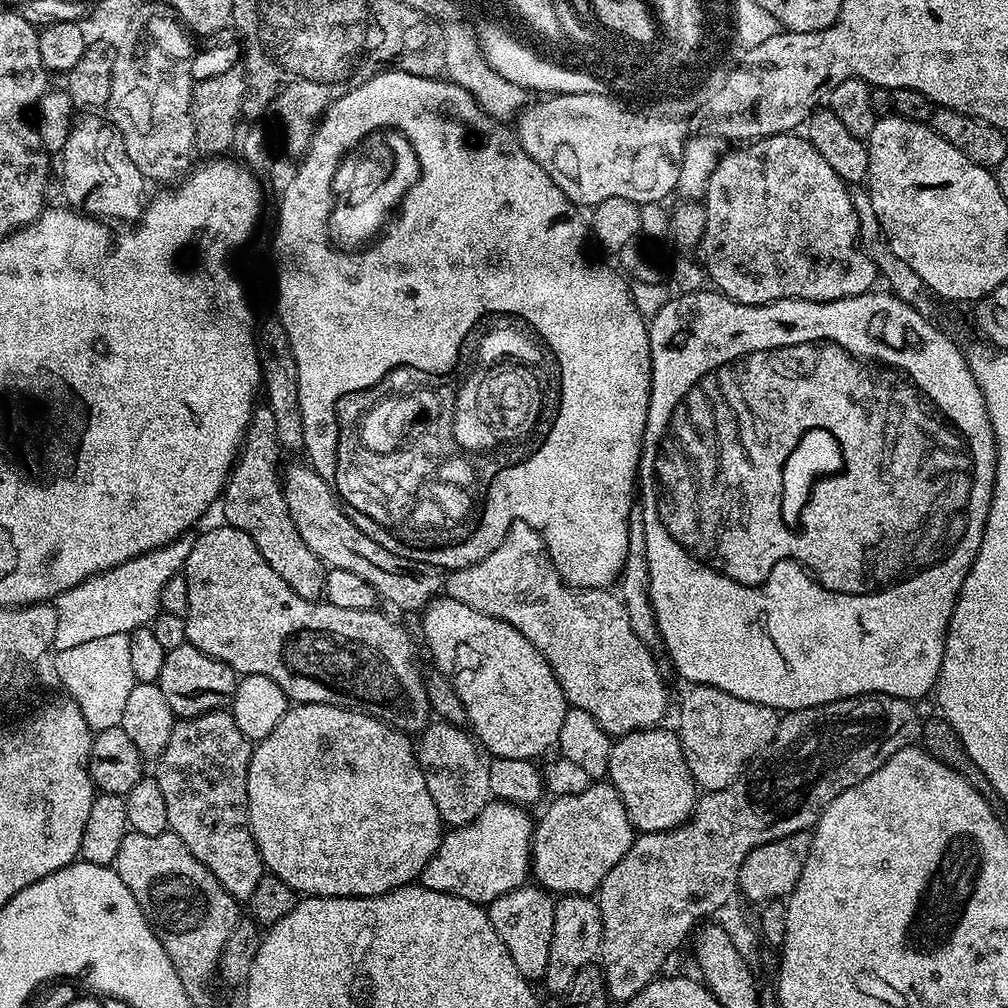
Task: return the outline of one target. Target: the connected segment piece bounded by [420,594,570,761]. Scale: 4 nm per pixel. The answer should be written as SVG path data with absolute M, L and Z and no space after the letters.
M447 594L428 601L422 615L420 628L424 631L424 644L429 654L436 659L435 671L442 673L454 686L458 698L462 698L462 706L466 706L468 715L467 727L485 753L492 752L493 757L535 761L536 756L551 748L553 751L559 745L562 722L570 707L568 699L562 686L558 686L558 678L554 678L554 670L550 670L546 658L542 658L540 651L526 642L510 622L482 614Z

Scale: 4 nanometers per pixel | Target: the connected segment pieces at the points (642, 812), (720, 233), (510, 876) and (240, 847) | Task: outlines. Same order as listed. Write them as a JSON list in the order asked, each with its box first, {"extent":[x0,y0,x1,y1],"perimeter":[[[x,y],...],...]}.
[{"extent":[607,727,696,833],"perimeter":[[[664,727],[643,728],[619,737],[608,756],[607,779],[618,790],[637,833],[677,828],[685,824],[696,809],[696,779],[688,769],[679,735]]]},{"extent":[698,132,877,304],"perimeter":[[[779,132],[725,151],[710,174],[702,203],[706,228],[698,260],[711,287],[722,296],[740,304],[772,304],[775,300],[830,302],[861,296],[877,287],[876,268],[860,248],[860,223],[849,185],[822,158],[807,135]]]},{"extent":[418,799,533,906],"perimeter":[[[493,799],[473,820],[461,823],[453,832],[445,831],[440,838],[440,845],[435,854],[426,862],[420,871],[418,880],[423,887],[445,892],[458,898],[466,898],[470,902],[487,906],[515,888],[524,887],[530,876],[532,862],[533,817],[528,817],[523,807],[512,804],[509,800]]]},{"extent":[154,710,266,902],"perimeter":[[[217,710],[203,712],[201,716],[180,718],[172,725],[170,740],[166,742],[163,754],[158,757],[160,764],[154,772],[158,786],[162,786],[162,794],[166,798],[166,818],[168,827],[218,878],[218,882],[238,902],[246,902],[254,894],[254,886],[258,886],[258,878],[266,874],[266,869],[258,846],[252,837],[248,821],[248,767],[252,761],[253,741],[248,739],[242,730],[238,730],[238,722],[234,722],[231,711]]]}]

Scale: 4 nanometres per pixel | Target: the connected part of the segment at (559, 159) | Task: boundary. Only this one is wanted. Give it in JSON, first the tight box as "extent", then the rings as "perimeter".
{"extent":[514,93,682,206],"perimeter":[[[566,93],[538,100],[537,104],[529,103],[516,116],[514,131],[524,152],[530,154],[546,174],[550,174],[573,204],[595,206],[606,202],[606,198],[626,198],[644,206],[644,160],[648,160],[648,156],[660,156],[660,144],[680,144],[682,125],[674,124],[676,120],[664,120],[664,116],[640,116],[631,103],[612,96]]]}

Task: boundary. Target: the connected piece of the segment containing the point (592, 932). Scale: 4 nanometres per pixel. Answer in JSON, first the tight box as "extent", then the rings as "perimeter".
{"extent":[542,895,602,994],"perimeter":[[[591,895],[560,896],[554,910],[554,934],[550,938],[550,958],[542,981],[552,994],[562,994],[582,969],[599,957],[602,942],[600,905]]]}

